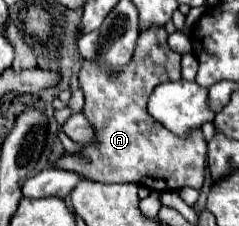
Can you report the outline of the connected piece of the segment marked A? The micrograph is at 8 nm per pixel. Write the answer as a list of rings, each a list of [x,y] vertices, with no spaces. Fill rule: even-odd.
[[[150,27],[148,31],[140,31],[134,55],[132,55],[130,63],[120,67],[120,71],[112,71],[112,69],[108,69],[102,63],[96,63],[92,59],[86,59],[82,63],[80,75],[78,75],[80,87],[84,89],[84,97],[86,97],[82,111],[90,119],[90,123],[94,125],[94,131],[96,131],[96,143],[94,145],[96,147],[82,147],[84,155],[90,159],[88,165],[66,153],[58,161],[60,169],[78,171],[78,173],[90,177],[92,181],[136,183],[136,185],[148,187],[150,191],[178,191],[182,187],[202,189],[202,185],[204,185],[204,161],[206,161],[206,141],[202,137],[202,130],[192,129],[186,139],[178,139],[166,127],[162,127],[154,119],[150,119],[150,113],[146,111],[146,103],[148,103],[148,97],[154,91],[154,87],[158,87],[160,83],[180,79],[180,55],[168,47],[166,37],[168,37],[168,33],[164,31],[164,27]]]

